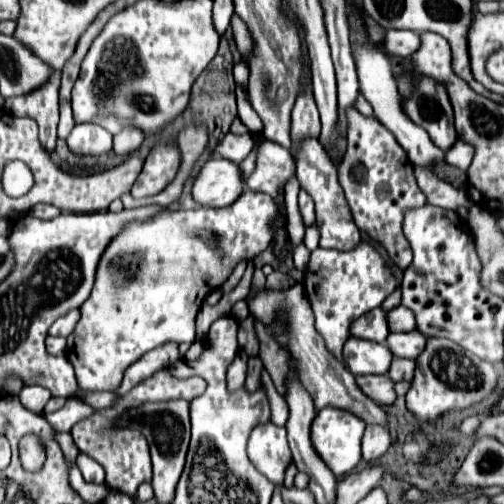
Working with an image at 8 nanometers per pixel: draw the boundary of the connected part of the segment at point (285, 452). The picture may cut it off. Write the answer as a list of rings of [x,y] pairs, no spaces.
[[[271,421],[253,427],[247,443],[247,453],[257,471],[261,471],[275,485],[283,483],[285,467],[291,461],[285,427],[277,427]]]

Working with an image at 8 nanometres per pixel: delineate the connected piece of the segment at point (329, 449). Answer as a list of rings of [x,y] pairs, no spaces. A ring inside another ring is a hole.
[[[335,407],[321,409],[311,423],[311,443],[321,461],[333,471],[333,475],[345,475],[353,471],[361,461],[361,435],[365,431],[365,423],[349,411],[337,411]]]

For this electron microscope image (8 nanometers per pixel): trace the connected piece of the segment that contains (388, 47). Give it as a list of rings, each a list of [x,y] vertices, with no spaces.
[[[391,29],[383,37],[383,47],[389,57],[409,57],[413,51],[417,51],[419,33],[415,31],[397,31]]]

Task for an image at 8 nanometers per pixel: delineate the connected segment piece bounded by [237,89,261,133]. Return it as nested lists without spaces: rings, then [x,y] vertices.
[[[237,89],[237,107],[239,107],[239,119],[249,127],[251,133],[261,133],[261,119],[253,111],[251,103],[245,99],[243,89]]]

